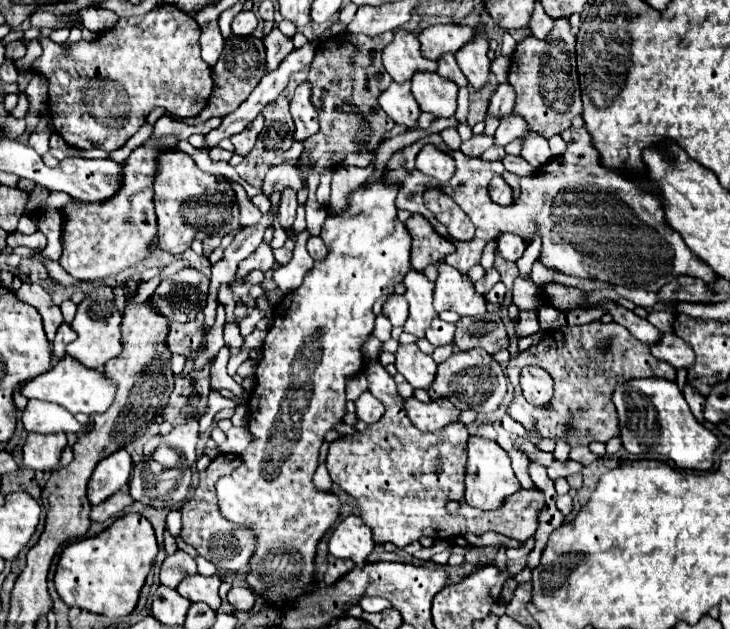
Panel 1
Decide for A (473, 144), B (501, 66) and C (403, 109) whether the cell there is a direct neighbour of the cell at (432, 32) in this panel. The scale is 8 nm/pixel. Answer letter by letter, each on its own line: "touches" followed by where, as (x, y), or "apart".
A: apart
B: apart
C: apart

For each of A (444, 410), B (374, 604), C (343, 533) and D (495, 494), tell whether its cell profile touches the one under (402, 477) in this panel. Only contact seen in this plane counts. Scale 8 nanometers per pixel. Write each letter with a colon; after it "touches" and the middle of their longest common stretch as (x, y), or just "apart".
A: touches (418, 427)
B: apart
C: touches (368, 526)
D: touches (464, 484)

